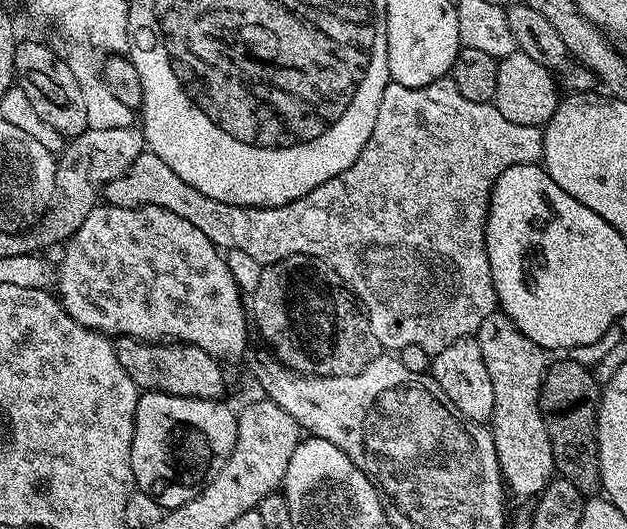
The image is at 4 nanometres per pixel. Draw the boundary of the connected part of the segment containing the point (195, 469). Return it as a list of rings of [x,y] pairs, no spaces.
[[[142,393],[135,408],[131,468],[136,489],[168,512],[195,500],[207,476],[215,476],[233,455],[237,414],[224,401]]]

